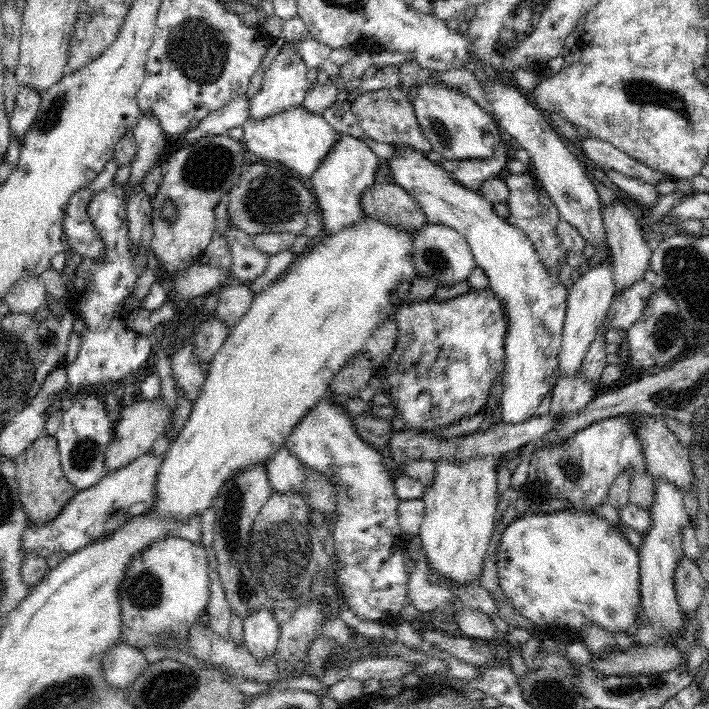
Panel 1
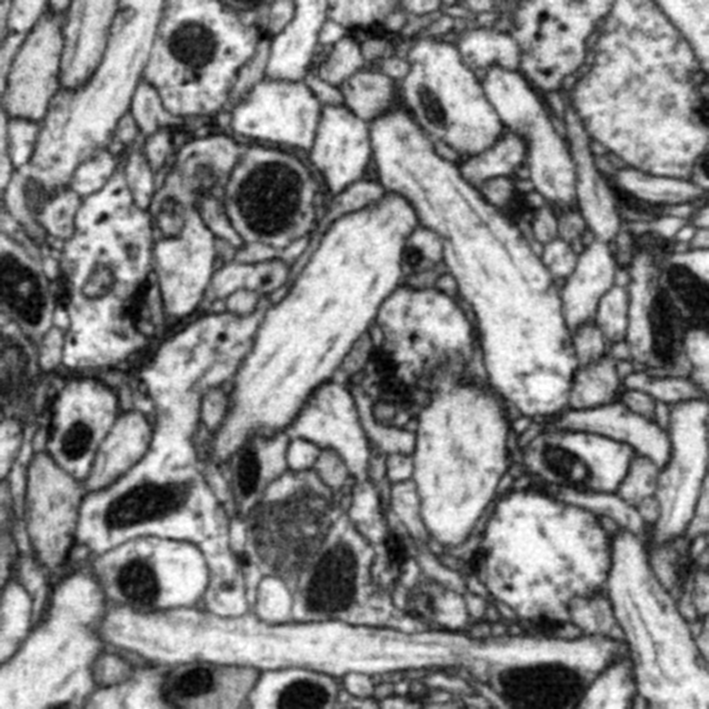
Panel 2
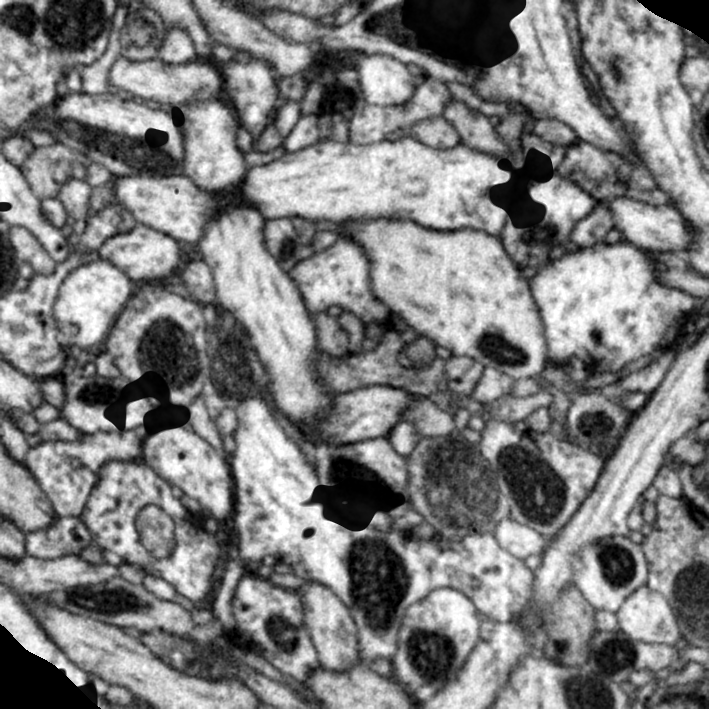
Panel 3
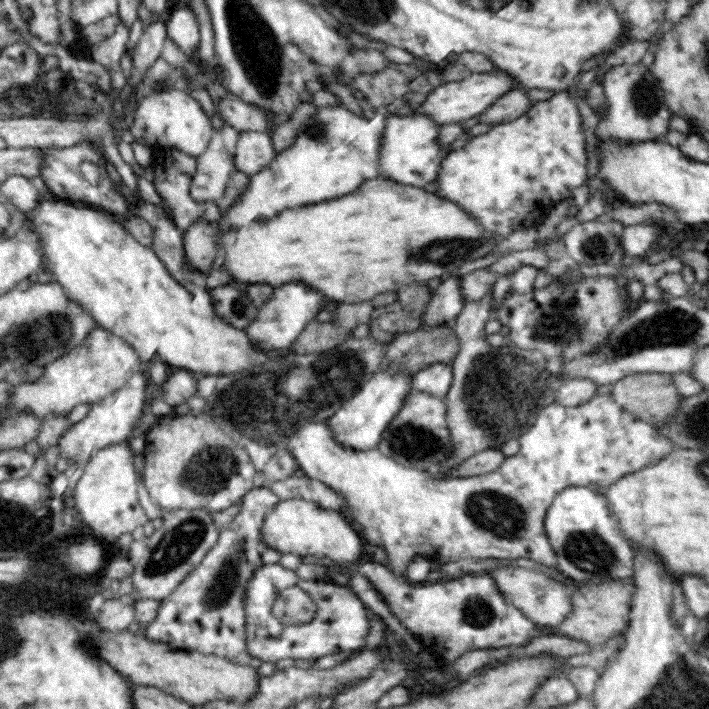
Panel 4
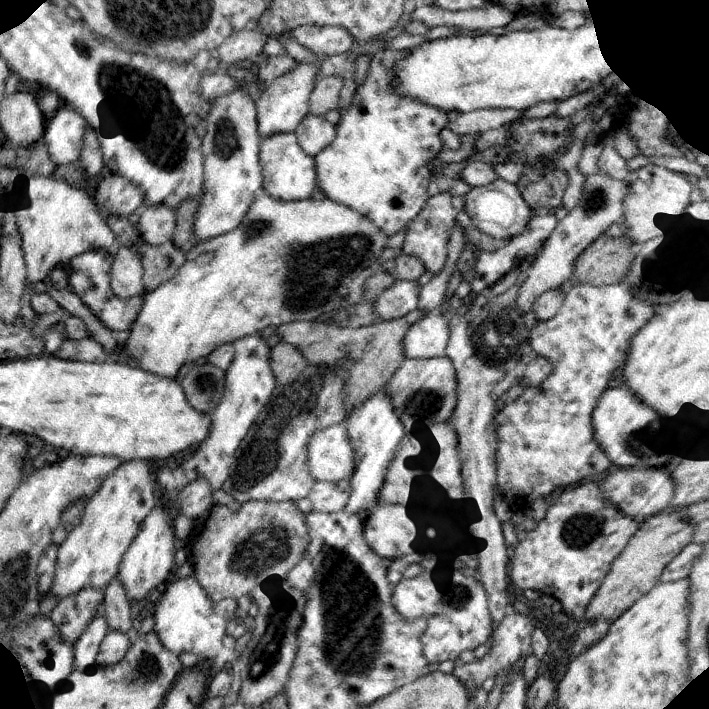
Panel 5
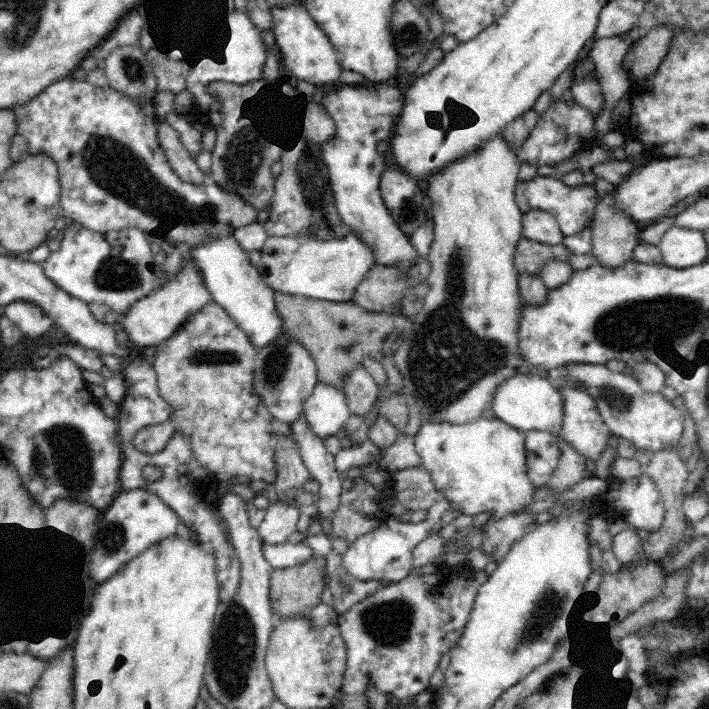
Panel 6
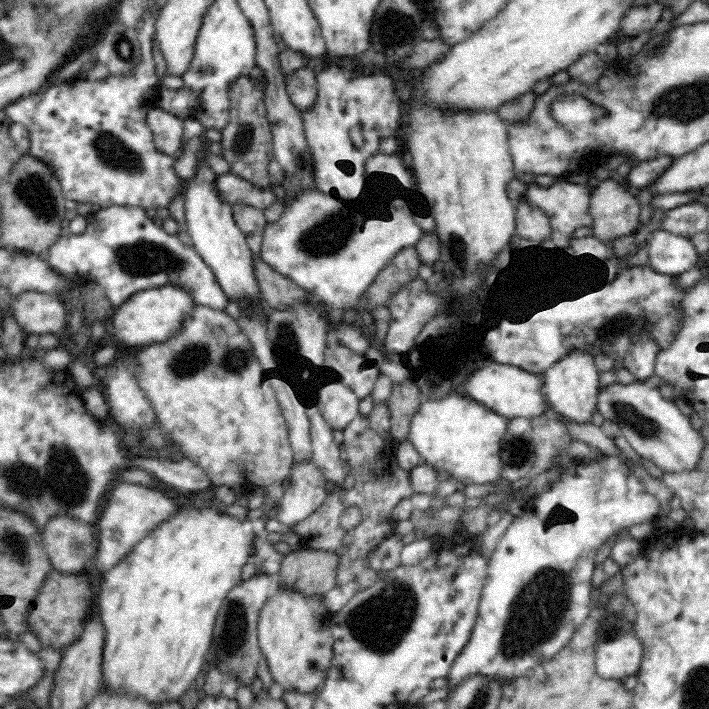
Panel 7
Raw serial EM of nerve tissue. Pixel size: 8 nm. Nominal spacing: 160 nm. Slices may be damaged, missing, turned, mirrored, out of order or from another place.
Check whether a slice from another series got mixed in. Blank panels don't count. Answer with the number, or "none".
none

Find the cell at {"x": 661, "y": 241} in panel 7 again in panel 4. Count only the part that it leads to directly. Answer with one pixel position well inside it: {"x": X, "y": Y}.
{"x": 184, "y": 27}

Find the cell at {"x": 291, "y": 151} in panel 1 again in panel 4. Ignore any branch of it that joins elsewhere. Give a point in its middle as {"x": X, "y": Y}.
{"x": 106, "y": 496}

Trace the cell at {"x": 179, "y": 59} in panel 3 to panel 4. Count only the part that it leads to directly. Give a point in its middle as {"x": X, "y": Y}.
{"x": 24, "y": 193}

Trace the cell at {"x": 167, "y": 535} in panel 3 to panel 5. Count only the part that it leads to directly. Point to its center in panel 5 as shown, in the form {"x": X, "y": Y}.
{"x": 359, "y": 648}

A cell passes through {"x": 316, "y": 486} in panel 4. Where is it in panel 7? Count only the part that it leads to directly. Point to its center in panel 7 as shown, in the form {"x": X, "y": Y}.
{"x": 219, "y": 405}

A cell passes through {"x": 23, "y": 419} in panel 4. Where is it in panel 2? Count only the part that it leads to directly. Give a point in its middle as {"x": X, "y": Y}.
{"x": 347, "y": 61}

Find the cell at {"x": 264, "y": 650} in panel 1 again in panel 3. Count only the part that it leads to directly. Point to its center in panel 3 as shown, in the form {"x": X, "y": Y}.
{"x": 520, "y": 541}

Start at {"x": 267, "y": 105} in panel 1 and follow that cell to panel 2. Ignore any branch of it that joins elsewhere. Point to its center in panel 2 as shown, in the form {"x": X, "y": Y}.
{"x": 291, "y": 52}

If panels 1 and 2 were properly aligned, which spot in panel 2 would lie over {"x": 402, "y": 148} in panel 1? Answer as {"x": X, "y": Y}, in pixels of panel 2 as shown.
{"x": 403, "y": 151}

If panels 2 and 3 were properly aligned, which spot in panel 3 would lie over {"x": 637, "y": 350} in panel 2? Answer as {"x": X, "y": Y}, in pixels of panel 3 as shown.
{"x": 495, "y": 103}

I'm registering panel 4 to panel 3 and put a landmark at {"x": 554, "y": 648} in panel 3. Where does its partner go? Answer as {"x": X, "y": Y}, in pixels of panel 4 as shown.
{"x": 682, "y": 452}

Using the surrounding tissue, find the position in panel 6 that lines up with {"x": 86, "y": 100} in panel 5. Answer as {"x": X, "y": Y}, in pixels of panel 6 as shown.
{"x": 706, "y": 276}

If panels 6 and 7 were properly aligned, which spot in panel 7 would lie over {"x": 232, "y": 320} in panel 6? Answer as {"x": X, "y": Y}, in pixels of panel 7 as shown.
{"x": 234, "y": 319}

